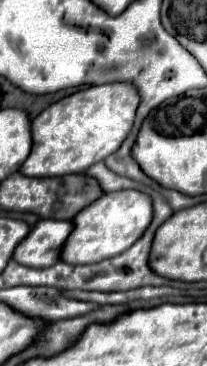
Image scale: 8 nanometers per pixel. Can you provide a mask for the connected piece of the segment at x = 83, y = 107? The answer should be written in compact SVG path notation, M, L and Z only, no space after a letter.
M132 82L90 86L58 100L32 120L32 154L20 172L32 178L42 178L88 170L92 164L108 158L122 146L134 126L138 104L140 94Z

